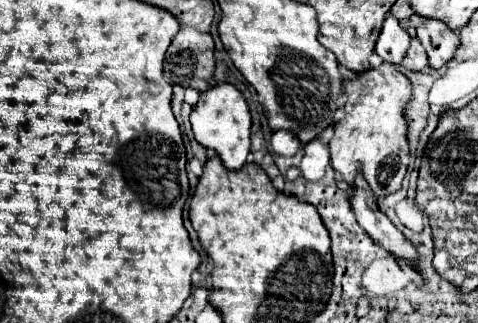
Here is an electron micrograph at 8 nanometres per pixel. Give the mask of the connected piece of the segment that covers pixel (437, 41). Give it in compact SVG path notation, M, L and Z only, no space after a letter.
M426 18L418 26L416 36L424 44L432 68L442 68L454 56L460 44L460 36L454 30L444 26L444 22L436 22L432 18Z

